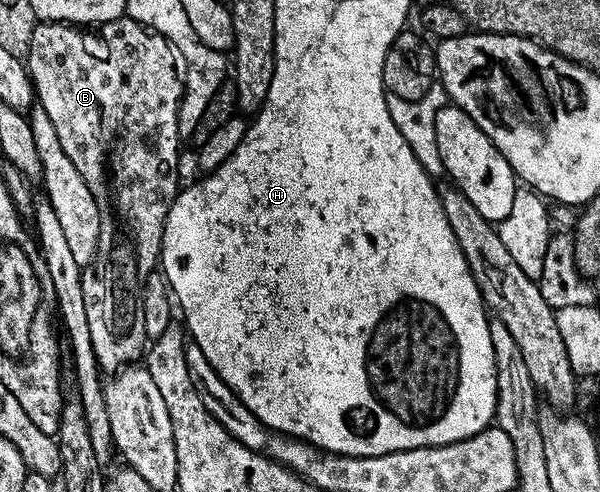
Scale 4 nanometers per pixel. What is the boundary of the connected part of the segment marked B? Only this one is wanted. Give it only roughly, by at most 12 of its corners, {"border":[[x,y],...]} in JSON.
{"border":[[38,22],[36,102],[99,209],[102,372],[142,358],[179,190],[173,44]]}

